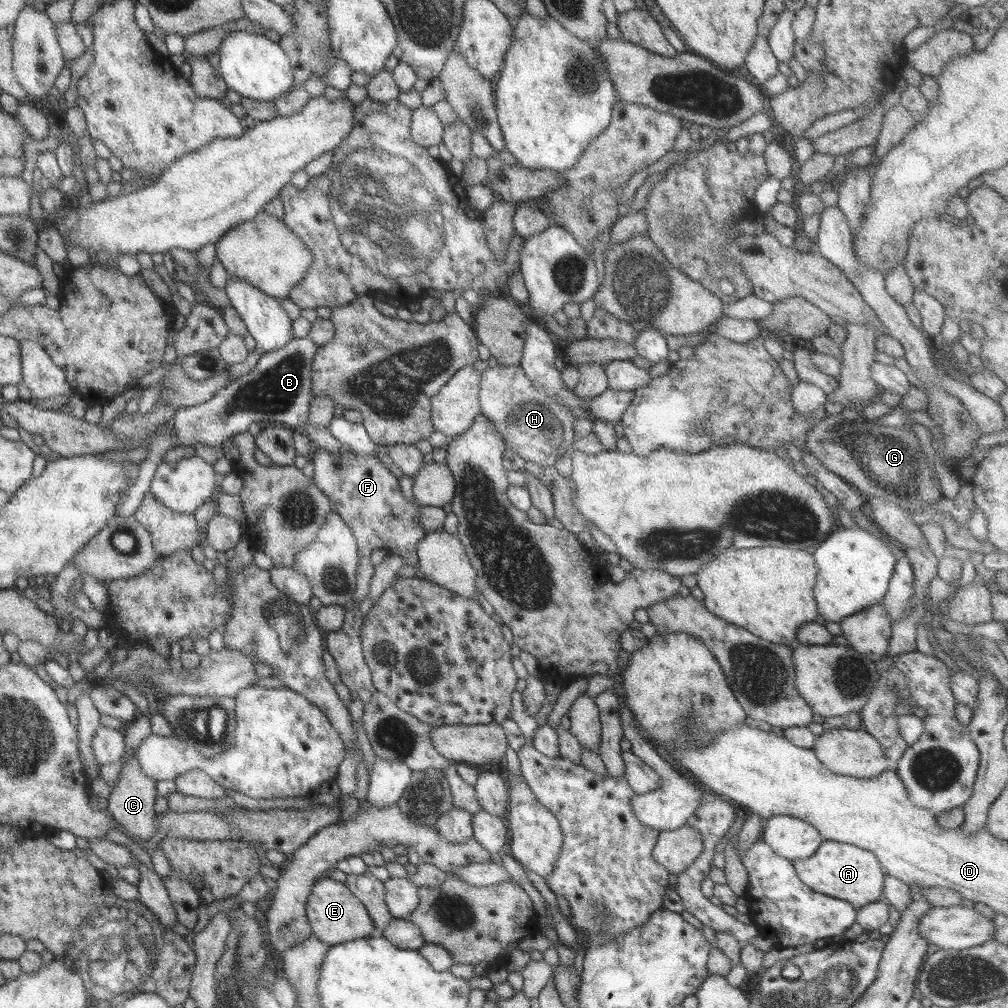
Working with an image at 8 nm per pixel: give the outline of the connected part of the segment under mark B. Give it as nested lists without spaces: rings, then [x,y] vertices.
[[[310,336],[291,340],[287,346],[263,354],[246,376],[234,379],[217,391],[210,400],[179,408],[173,416],[177,444],[205,444],[219,449],[232,435],[248,431],[252,422],[261,425],[284,424],[291,429],[310,419],[312,367],[319,346]]]

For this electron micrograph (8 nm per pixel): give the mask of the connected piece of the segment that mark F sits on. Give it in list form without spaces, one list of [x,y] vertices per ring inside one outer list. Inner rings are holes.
[[[316,448],[309,460],[314,464],[312,480],[323,489],[323,493],[332,501],[333,509],[353,528],[355,535],[358,537],[359,574],[355,593],[355,602],[358,605],[369,594],[369,586],[374,572],[374,567],[371,563],[373,550],[387,550],[392,555],[401,556],[406,564],[412,565],[415,568],[418,566],[417,544],[427,533],[417,519],[419,508],[422,506],[414,498],[412,503],[404,498],[402,491],[400,491],[400,486],[398,486],[398,478],[390,470],[386,470],[382,466],[382,462],[378,459],[377,454],[361,456],[353,454],[350,450],[327,451],[323,448]]]

